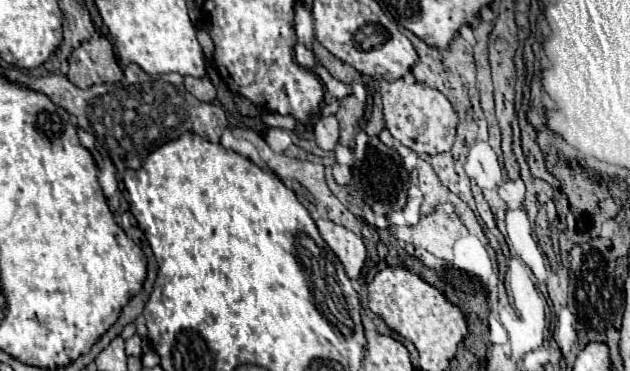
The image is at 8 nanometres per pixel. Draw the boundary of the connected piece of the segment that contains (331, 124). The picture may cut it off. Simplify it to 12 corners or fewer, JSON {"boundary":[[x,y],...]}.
{"boundary":[[321,116],[315,124],[315,142],[333,150],[339,142],[339,122]]}

